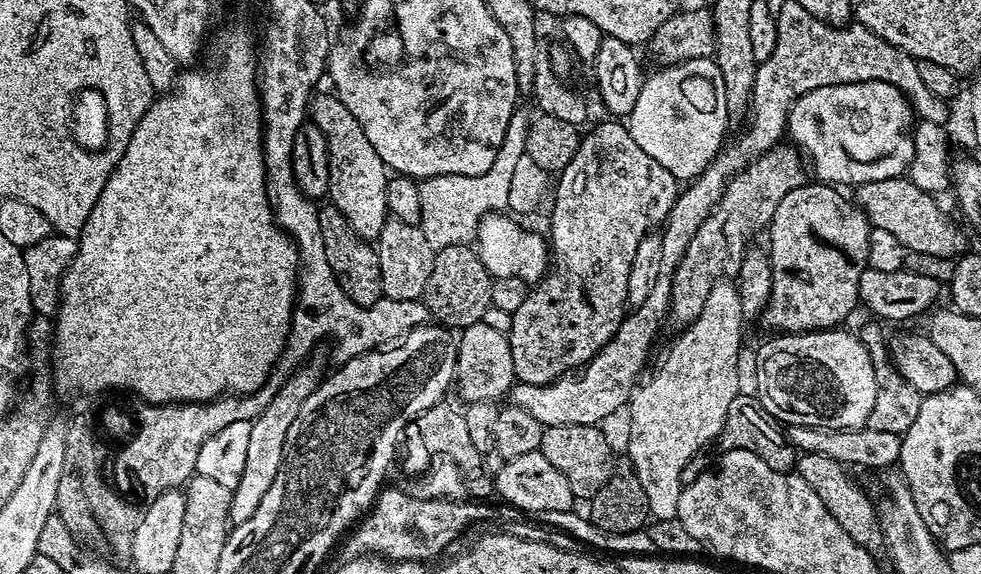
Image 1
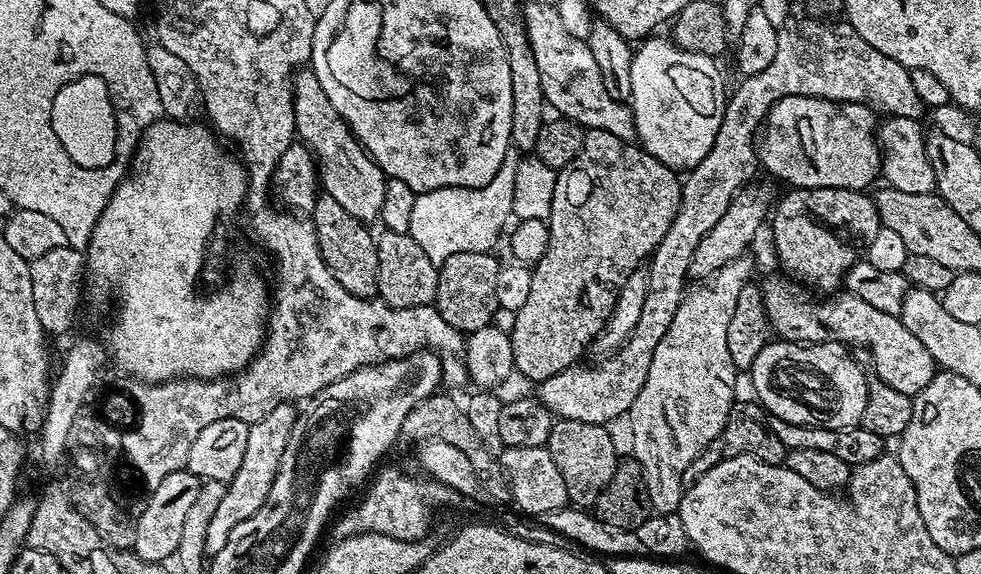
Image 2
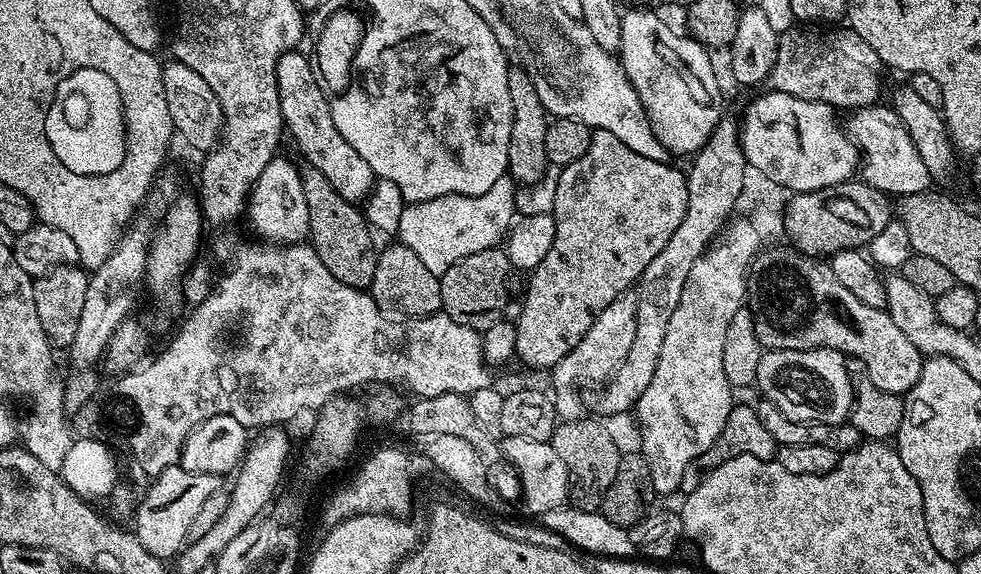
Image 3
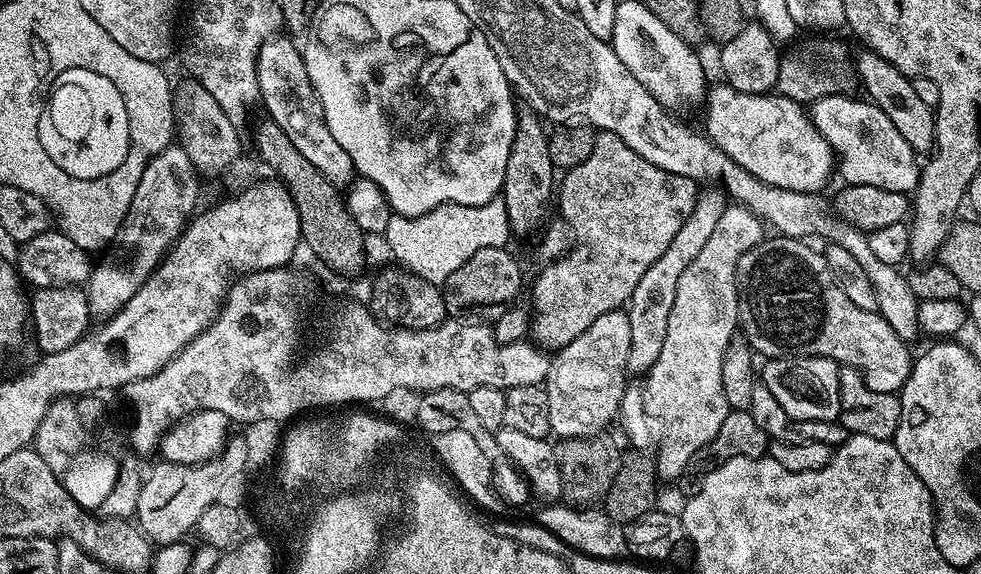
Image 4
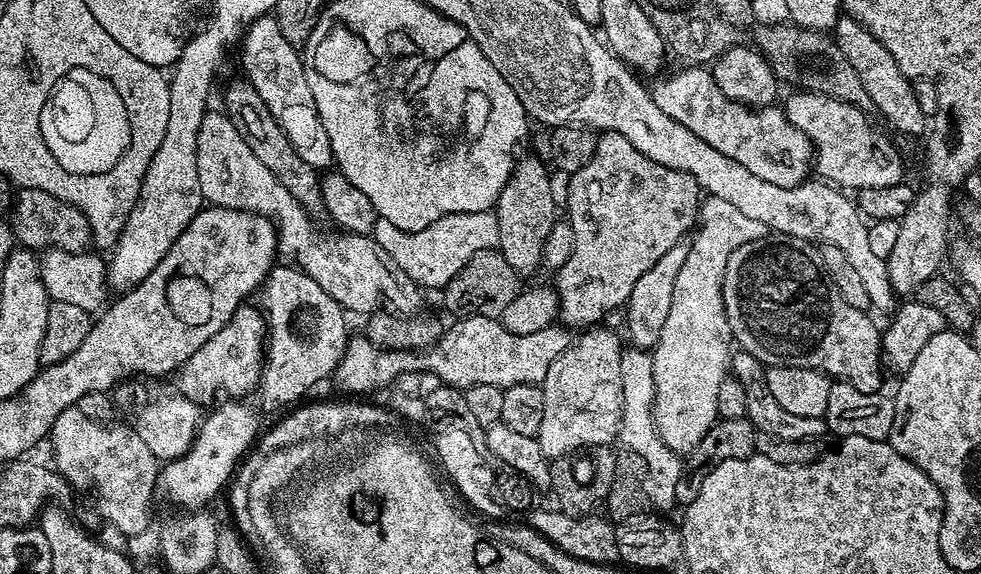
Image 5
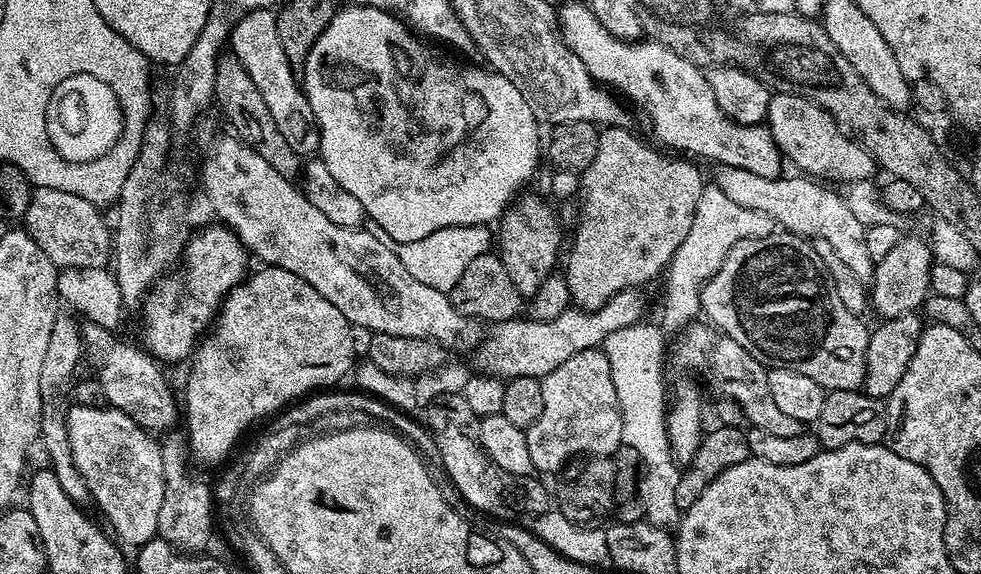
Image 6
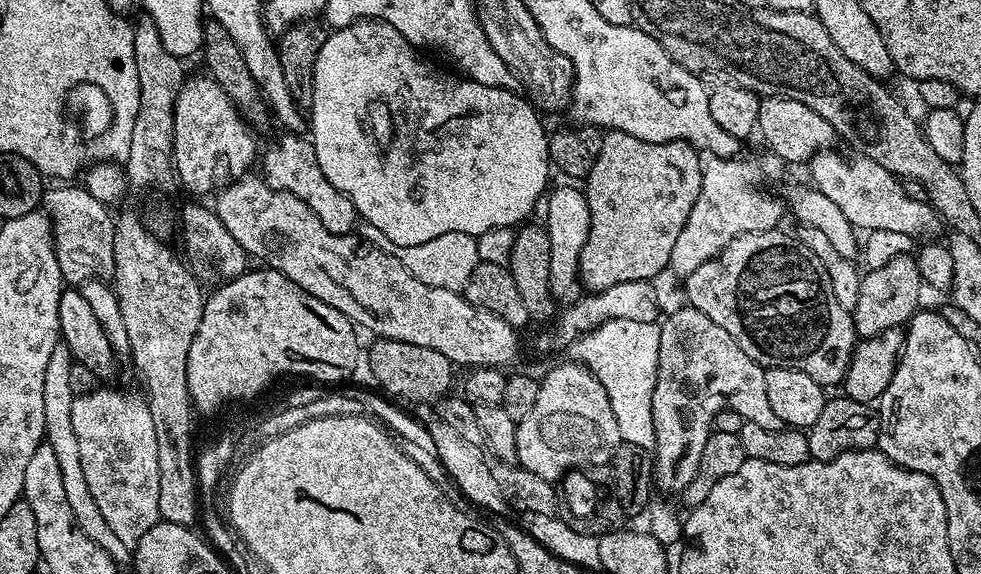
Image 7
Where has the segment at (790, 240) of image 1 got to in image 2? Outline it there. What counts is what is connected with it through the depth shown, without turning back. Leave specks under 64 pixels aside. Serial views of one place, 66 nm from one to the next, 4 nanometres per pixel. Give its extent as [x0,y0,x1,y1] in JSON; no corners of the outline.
[770,188,882,293]

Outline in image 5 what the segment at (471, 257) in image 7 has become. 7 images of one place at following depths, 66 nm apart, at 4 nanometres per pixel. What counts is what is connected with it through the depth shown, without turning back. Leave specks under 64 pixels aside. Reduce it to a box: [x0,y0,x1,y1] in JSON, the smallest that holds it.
[371,210,500,290]

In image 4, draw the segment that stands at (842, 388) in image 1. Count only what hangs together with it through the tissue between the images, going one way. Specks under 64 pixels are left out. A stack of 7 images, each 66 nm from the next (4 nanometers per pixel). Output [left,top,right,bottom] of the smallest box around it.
[759,356,841,420]

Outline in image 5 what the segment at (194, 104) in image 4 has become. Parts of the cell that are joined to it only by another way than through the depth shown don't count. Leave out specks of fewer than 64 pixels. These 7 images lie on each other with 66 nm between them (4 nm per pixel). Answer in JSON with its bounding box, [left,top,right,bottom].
[197,110,417,313]

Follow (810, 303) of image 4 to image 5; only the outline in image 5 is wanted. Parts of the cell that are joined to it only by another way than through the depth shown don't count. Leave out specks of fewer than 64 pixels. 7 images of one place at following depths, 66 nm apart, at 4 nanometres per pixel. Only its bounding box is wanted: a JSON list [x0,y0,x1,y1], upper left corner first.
[722,234,882,394]

